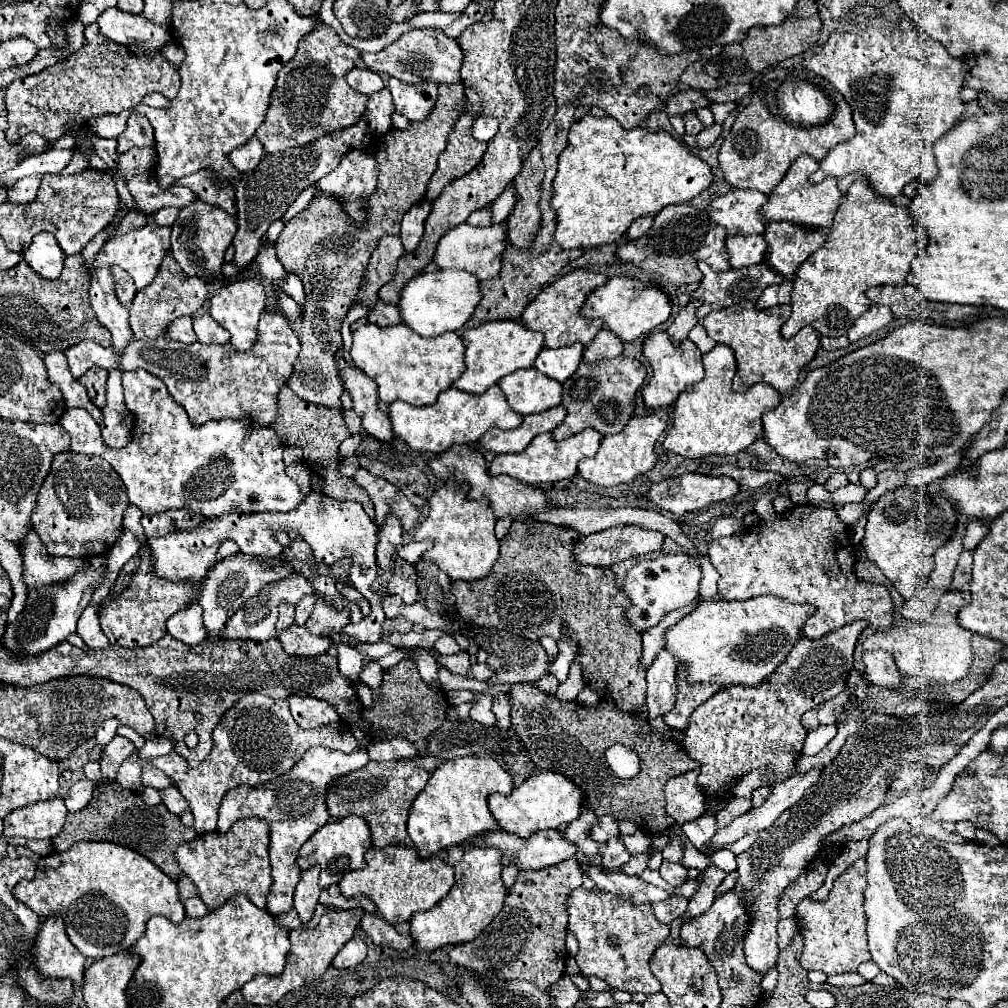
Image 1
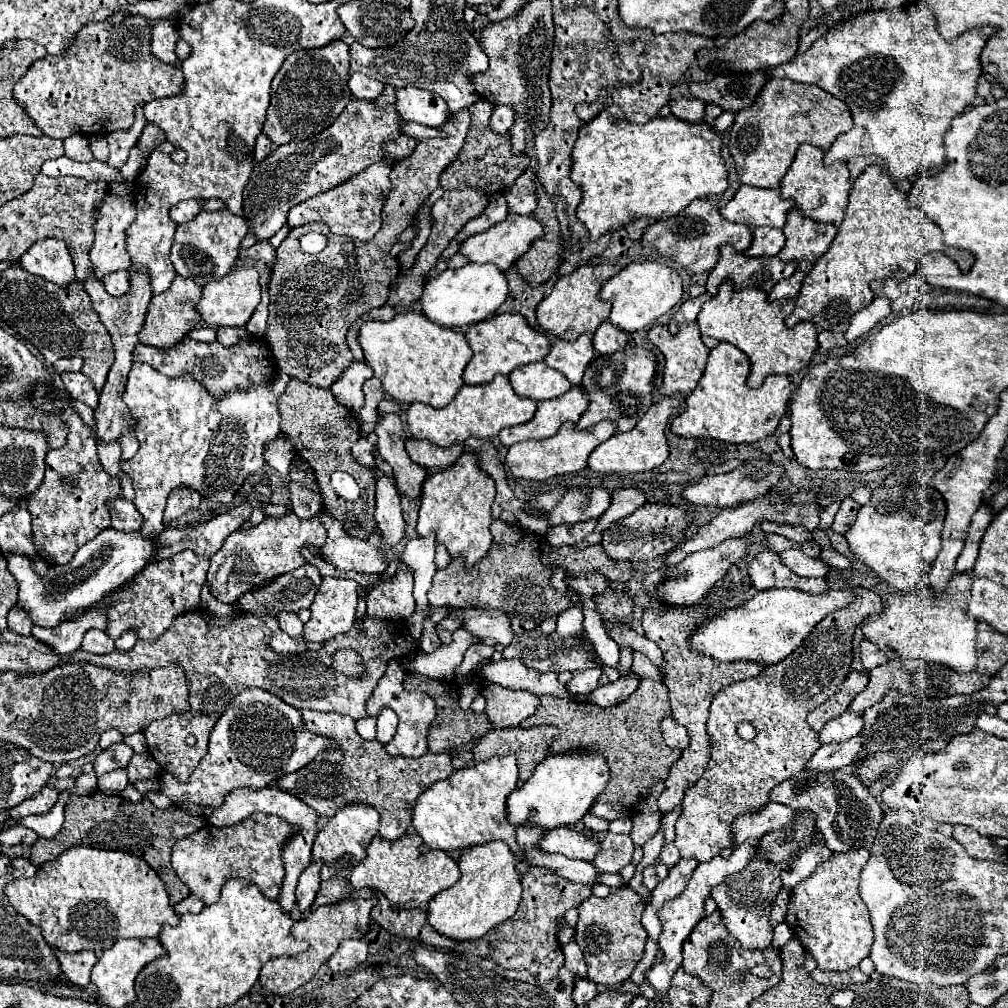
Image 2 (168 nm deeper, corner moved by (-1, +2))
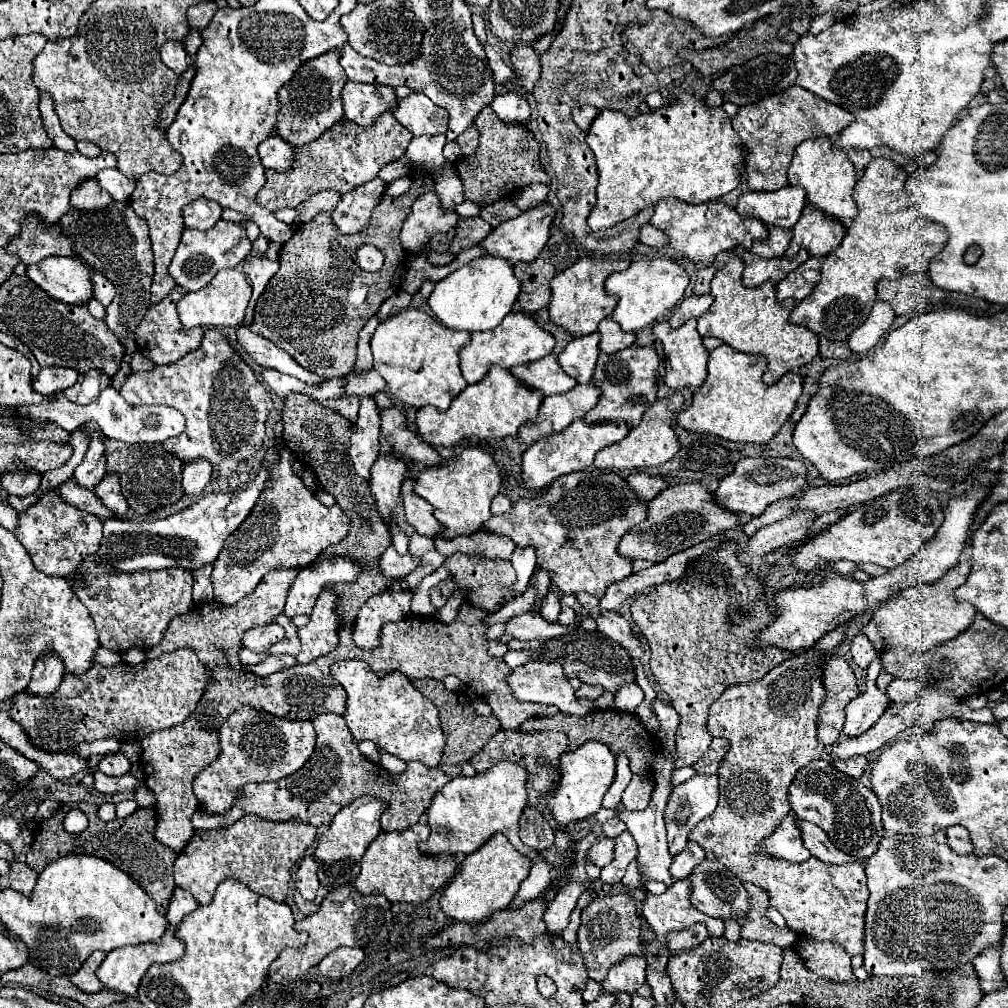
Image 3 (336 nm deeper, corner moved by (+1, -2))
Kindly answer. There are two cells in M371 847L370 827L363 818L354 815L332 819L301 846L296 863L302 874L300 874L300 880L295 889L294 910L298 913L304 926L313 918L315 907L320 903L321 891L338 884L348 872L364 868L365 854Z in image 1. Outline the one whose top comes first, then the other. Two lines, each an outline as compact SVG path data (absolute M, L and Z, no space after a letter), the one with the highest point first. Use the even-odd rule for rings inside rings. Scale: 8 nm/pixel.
M349 815L342 819L332 819L325 826L319 828L298 852L296 863L299 871L305 872L311 866L318 865L320 878L318 885L320 890L326 890L329 886L338 882L348 874L360 868L364 868L365 854L372 847L372 836L367 822L359 816Z
M318 865L311 866L300 874L300 880L295 889L294 910L304 926L313 918L315 907L320 903L319 895L322 890L319 889L319 878L320 868Z

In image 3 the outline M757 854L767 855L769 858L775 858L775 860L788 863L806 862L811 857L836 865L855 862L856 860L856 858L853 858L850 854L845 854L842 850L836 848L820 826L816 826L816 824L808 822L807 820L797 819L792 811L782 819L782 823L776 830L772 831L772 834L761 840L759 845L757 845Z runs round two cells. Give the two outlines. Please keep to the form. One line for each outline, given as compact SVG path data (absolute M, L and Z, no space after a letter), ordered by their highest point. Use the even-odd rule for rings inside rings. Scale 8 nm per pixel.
M792 811L782 819L780 826L757 845L757 854L788 863L806 862L812 854L801 842L801 832L797 829L797 817Z
M797 819L796 825L801 832L801 842L804 843L812 857L836 865L855 862L856 858L850 854L845 854L834 846L834 843L829 840L828 835L820 826L800 819Z

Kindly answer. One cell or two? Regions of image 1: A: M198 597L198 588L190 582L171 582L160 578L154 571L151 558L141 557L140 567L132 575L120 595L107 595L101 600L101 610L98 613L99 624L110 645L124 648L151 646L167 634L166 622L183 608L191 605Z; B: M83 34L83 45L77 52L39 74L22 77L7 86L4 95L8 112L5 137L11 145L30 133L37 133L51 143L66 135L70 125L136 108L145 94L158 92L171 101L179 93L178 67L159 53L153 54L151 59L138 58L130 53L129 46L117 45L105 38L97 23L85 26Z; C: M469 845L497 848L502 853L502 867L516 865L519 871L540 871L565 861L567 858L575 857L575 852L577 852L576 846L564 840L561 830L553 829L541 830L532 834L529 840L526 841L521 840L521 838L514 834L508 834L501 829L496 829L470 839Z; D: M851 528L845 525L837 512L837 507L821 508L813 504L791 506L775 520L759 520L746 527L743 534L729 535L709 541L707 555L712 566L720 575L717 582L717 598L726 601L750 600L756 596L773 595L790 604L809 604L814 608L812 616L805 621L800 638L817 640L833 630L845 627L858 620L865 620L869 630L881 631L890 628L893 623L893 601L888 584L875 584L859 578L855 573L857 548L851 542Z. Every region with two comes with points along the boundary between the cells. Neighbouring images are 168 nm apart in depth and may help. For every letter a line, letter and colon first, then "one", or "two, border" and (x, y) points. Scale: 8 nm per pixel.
A: one
B: one
C: one
D: one

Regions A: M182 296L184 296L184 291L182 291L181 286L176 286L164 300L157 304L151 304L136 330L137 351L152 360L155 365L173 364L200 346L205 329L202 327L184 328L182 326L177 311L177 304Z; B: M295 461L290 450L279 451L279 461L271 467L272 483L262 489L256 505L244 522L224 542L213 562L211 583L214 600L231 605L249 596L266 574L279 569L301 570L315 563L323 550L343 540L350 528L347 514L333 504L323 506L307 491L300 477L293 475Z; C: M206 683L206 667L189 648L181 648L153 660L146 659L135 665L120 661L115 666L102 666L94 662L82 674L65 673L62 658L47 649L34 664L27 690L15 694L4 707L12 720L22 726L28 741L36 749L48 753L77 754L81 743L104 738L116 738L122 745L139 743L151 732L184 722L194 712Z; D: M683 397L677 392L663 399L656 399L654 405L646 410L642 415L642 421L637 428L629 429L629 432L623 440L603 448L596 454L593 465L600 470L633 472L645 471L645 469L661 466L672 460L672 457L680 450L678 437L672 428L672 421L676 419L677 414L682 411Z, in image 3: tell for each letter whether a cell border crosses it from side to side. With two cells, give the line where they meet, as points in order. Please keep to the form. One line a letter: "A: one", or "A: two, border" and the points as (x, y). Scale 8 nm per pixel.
A: one
B: one
C: two, border (64, 672), (61, 681), (52, 693), (40, 695), (26, 691)
D: one

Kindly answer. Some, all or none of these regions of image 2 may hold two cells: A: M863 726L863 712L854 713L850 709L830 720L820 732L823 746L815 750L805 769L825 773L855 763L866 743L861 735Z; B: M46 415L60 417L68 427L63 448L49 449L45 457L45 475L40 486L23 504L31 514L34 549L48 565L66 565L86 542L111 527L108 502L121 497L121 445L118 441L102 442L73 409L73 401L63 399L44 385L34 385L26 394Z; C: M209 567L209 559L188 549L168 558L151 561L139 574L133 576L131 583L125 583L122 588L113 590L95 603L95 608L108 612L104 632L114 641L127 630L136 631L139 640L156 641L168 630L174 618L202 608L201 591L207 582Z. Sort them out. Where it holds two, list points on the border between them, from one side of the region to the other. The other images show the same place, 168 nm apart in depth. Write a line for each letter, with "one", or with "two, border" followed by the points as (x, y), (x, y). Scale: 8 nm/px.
A: two, border (860, 735), (856, 734), (844, 741), (825, 742), (823, 744)
B: two, border (97, 440), (97, 456), (101, 466), (113, 477), (118, 477)
C: one

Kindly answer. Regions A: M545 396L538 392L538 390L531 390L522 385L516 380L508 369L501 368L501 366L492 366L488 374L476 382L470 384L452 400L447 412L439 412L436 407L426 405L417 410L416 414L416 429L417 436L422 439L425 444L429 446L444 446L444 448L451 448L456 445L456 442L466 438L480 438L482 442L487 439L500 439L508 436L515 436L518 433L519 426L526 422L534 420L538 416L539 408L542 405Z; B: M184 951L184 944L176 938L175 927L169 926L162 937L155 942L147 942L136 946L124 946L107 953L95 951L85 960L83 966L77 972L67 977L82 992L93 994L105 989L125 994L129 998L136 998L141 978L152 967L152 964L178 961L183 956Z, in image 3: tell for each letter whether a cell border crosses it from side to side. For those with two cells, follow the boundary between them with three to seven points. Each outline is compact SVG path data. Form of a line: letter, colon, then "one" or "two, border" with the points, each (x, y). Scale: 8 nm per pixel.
A: one
B: two, border (107, 953), (95, 970), (95, 976), (103, 988)

